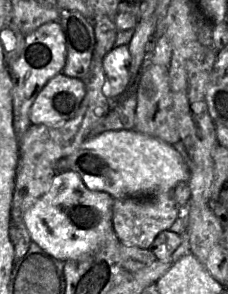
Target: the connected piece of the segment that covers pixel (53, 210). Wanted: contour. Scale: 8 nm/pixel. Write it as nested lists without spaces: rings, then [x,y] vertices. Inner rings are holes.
[[[72,170],[56,174],[50,189],[24,214],[24,225],[31,241],[52,257],[69,261],[95,251],[113,226],[115,199],[89,190]]]

